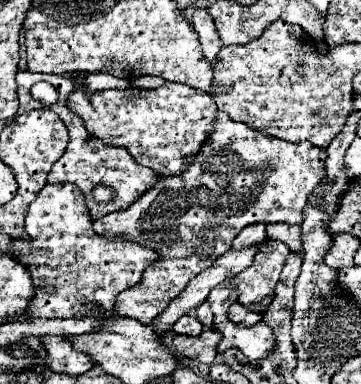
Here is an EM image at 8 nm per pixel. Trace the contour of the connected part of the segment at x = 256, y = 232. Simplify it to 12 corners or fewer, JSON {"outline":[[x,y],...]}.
{"outline":[[264,223],[244,227],[234,249],[244,249],[266,239]]}

